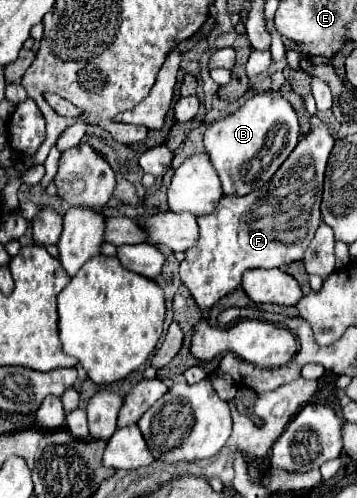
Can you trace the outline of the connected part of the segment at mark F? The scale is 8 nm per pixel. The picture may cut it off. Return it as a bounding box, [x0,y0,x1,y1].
[181,124,335,314]

